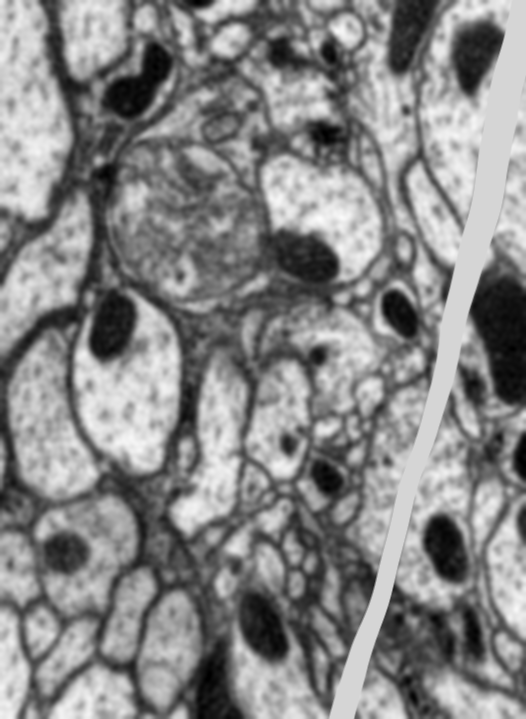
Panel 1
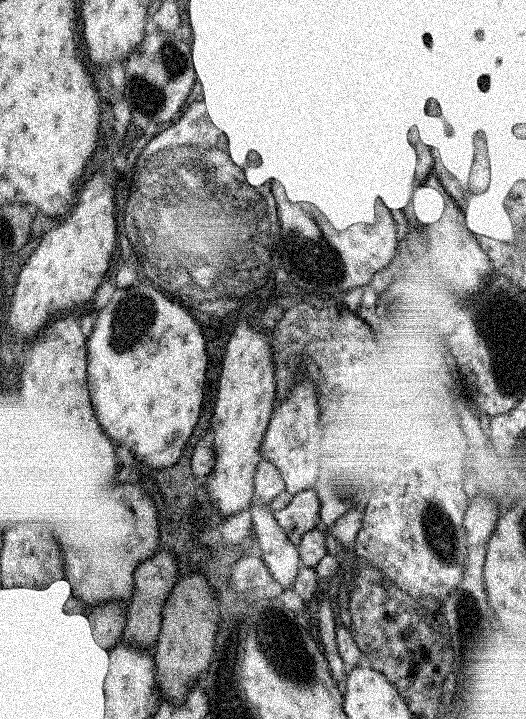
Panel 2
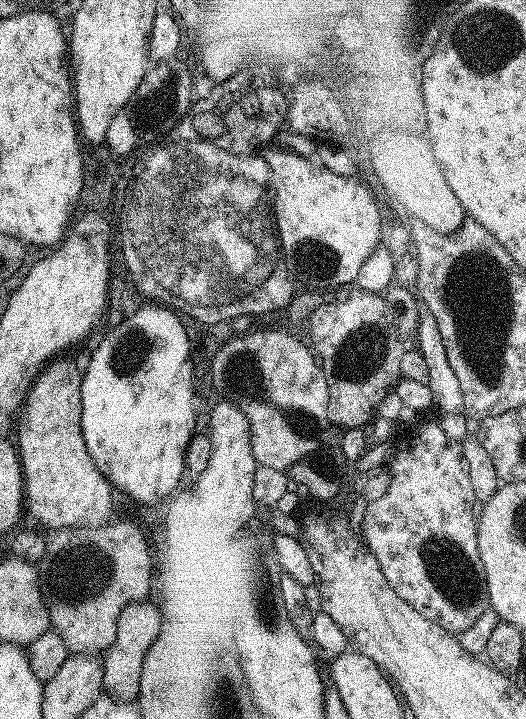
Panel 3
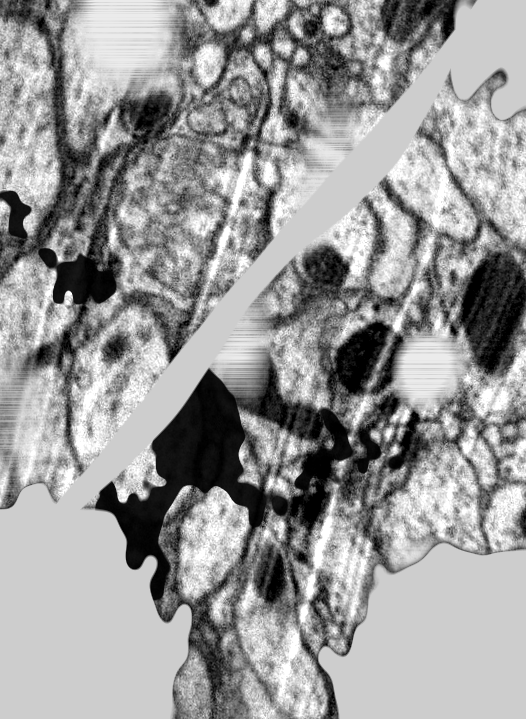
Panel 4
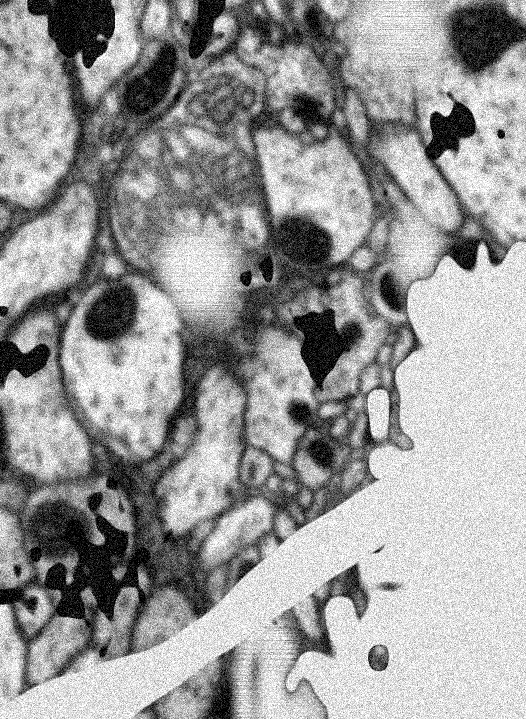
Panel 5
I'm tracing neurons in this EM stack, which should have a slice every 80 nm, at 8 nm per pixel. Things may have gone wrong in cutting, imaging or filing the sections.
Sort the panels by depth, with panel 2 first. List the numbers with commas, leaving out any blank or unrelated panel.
2, 1, 5, 3, 4

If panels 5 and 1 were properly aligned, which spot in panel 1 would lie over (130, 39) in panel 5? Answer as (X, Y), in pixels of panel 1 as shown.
(117, 44)

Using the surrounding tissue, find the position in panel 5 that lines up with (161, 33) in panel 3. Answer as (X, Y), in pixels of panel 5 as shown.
(154, 21)

